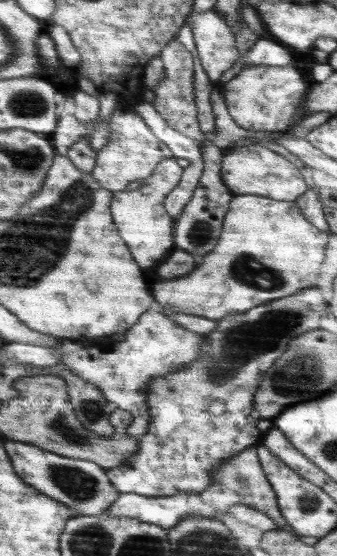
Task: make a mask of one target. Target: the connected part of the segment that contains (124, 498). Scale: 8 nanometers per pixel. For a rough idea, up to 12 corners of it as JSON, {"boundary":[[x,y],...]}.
{"boundary":[[193,492],[170,496],[119,493],[103,514],[164,528],[185,517],[217,518]]}

